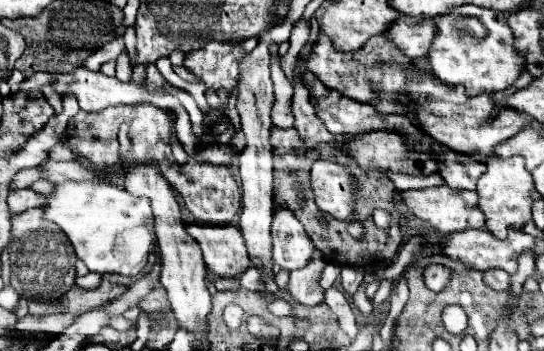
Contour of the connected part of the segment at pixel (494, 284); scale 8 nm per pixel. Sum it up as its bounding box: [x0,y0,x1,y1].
[483,270,511,290]

